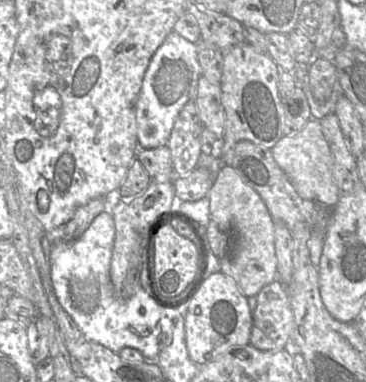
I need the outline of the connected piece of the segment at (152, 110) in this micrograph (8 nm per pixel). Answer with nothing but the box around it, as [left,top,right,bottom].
[136,31,202,149]

